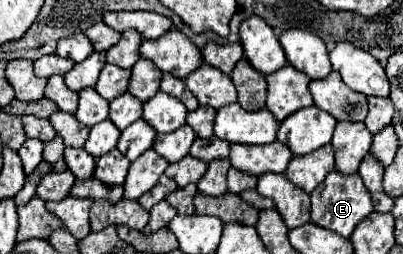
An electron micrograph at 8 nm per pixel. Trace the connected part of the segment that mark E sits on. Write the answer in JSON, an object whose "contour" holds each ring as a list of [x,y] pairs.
{"contour":[[[331,171],[325,181],[323,181],[323,191],[321,185],[311,193],[311,223],[335,231],[341,237],[349,237],[353,229],[373,211],[373,203],[369,197],[369,191],[365,189],[361,177],[357,173],[353,175],[343,175],[339,171]]]}

